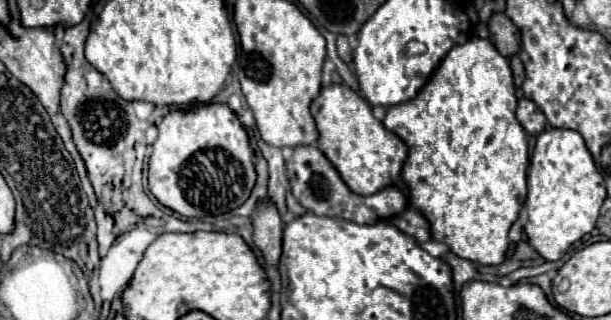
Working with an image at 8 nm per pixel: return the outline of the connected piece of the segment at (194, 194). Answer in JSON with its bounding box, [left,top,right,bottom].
[148,103,256,217]

